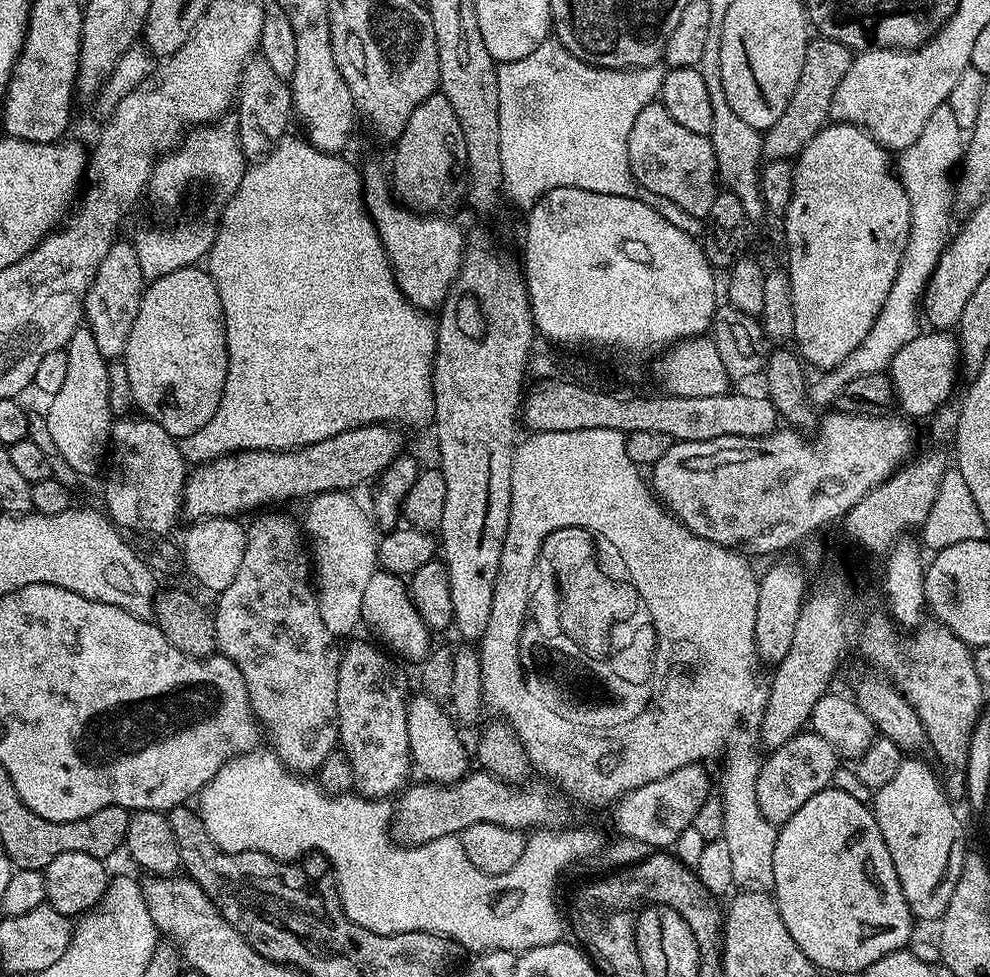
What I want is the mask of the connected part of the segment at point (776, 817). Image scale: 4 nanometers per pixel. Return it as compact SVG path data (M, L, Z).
M811 730L802 731L790 738L790 742L771 749L763 757L756 783L760 812L771 824L785 824L790 814L795 814L809 798L814 798L814 794L835 781L832 779L836 776L836 763L838 757L834 746Z

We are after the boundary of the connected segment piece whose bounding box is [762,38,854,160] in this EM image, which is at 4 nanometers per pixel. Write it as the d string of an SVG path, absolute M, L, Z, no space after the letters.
M823 38L809 39L806 58L802 58L802 74L798 74L798 86L794 86L794 94L790 94L790 102L786 110L782 110L782 118L763 133L763 155L768 160L792 160L799 156L809 140L825 127L834 90L838 90L838 82L846 76L846 70L850 70L853 59L853 49L845 44Z

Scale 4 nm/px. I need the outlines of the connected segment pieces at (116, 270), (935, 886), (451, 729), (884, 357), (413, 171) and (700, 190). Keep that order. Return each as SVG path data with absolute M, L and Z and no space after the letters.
M123 238L117 239L106 250L106 258L98 266L88 293L84 296L82 316L89 330L93 332L98 350L105 358L120 358L128 345L128 335L134 326L134 318L140 309L140 298L144 295L146 281L142 266L138 266L135 243L128 244Z
M901 759L894 778L886 786L875 789L876 801L870 807L876 814L878 830L890 850L890 862L898 874L902 894L917 921L939 921L946 906L950 906L950 894L958 886L958 874L962 866L964 828L956 817L953 801L944 793L944 786L937 769L924 760Z
M423 690L417 691L417 696L416 693L409 695L406 714L408 745L415 771L420 771L425 781L433 784L453 784L455 780L461 780L463 776L468 775L470 752L469 749L468 752L464 749L464 744L460 741L459 730L461 731L457 721L441 701L427 696Z
M945 102L938 106L938 110L934 110L934 114L930 114L922 134L918 134L918 142L899 153L900 184L906 190L906 198L910 202L910 234L904 247L904 260L898 266L894 286L890 286L890 294L886 296L886 302L883 303L874 326L860 346L852 350L837 367L823 371L817 375L820 377L816 381L812 380L807 385L807 397L815 402L817 407L831 405L836 395L854 378L870 373L883 373L892 363L894 355L918 335L920 301L924 288L950 239L948 223L951 222L954 212L954 188L950 183L950 176L948 180L948 171L952 167L953 171L961 163L965 147L962 129L954 118L954 110L950 110L950 106Z
M437 90L433 96L426 98L426 102L419 104L414 114L410 114L402 134L394 141L394 148L396 148L396 157L392 160L390 180L399 199L407 207L425 214L448 214L451 213L451 208L462 204L466 196L466 173L468 171L466 138L462 138L462 126L458 126L458 118L454 115L450 102L446 102L443 92Z
M659 102L647 104L642 114L634 118L634 130L630 130L628 139L628 164L632 168L632 177L643 188L662 198L670 198L670 202L677 204L686 214L704 218L707 217L710 206L714 206L714 198L718 195L718 177L709 137L694 134L686 130L686 126L678 126L678 122L670 118L668 111Z

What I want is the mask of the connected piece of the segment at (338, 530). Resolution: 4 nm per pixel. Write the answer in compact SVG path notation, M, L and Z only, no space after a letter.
M319 492L309 499L306 510L306 522L304 521L305 533L312 553L312 564L314 567L314 587L316 590L316 601L322 622L330 630L333 636L348 633L356 624L359 625L362 606L363 591L370 582L370 578L377 571L377 546L379 544L375 523L365 510L351 497L348 492Z

